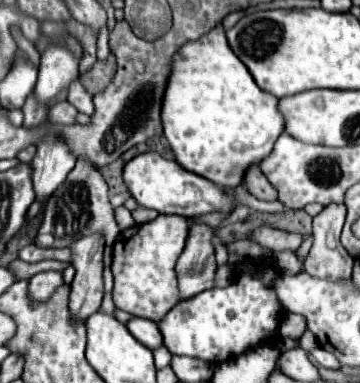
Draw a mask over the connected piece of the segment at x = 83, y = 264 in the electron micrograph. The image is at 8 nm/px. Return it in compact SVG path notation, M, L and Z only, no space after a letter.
M92 233L74 241L70 247L72 267L76 269L70 293L70 311L76 319L86 321L92 313L100 311L104 287L102 287L102 269L104 269L104 235Z

